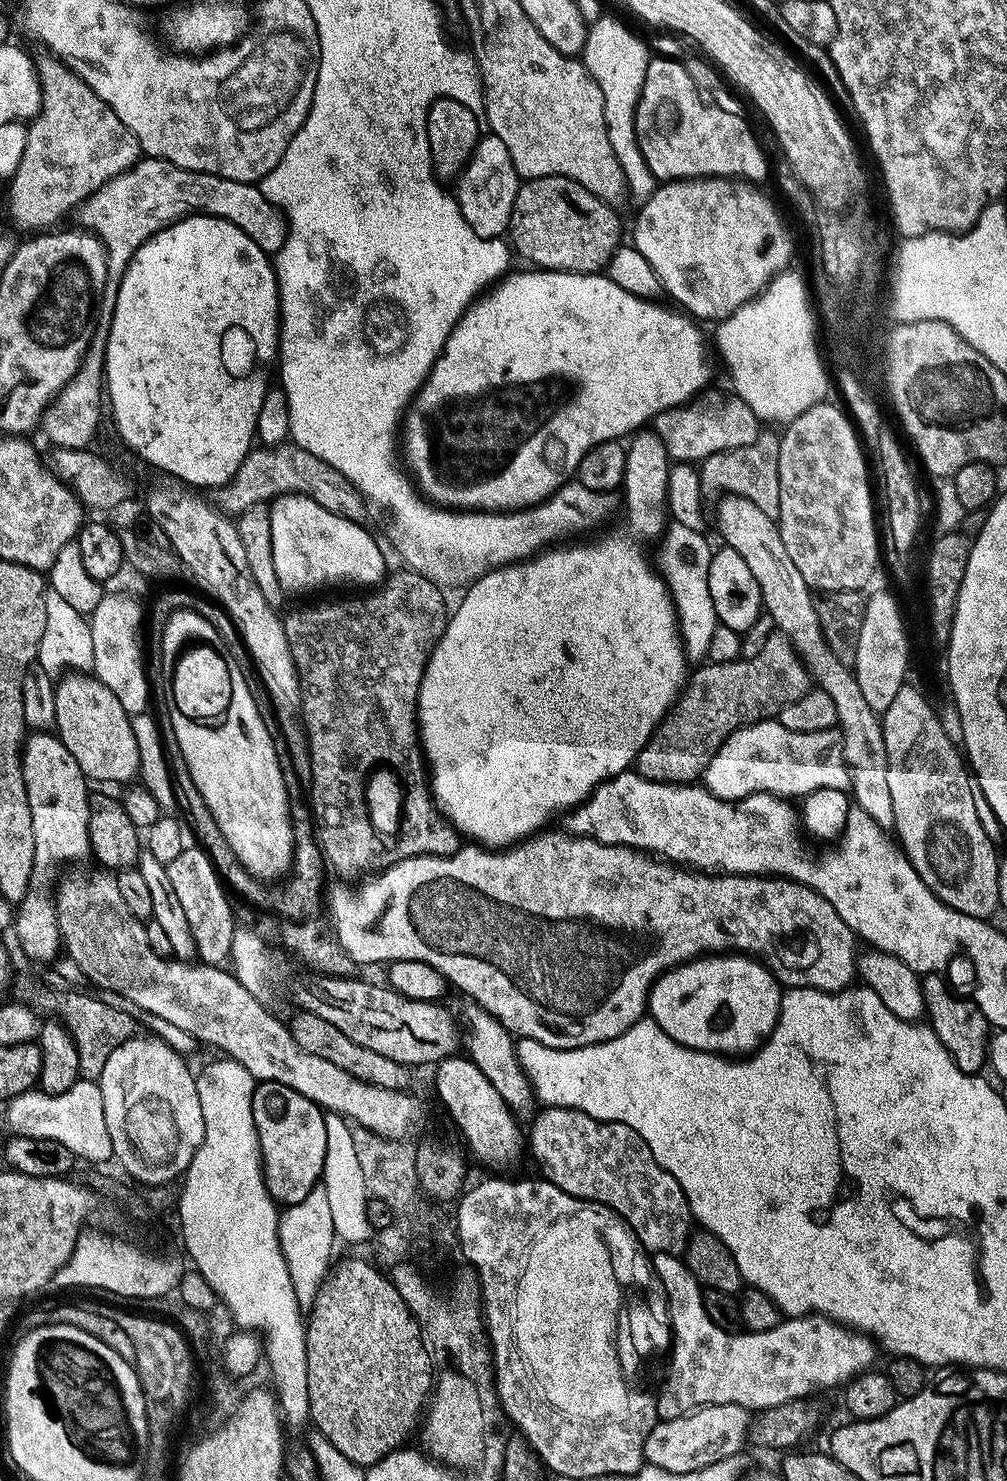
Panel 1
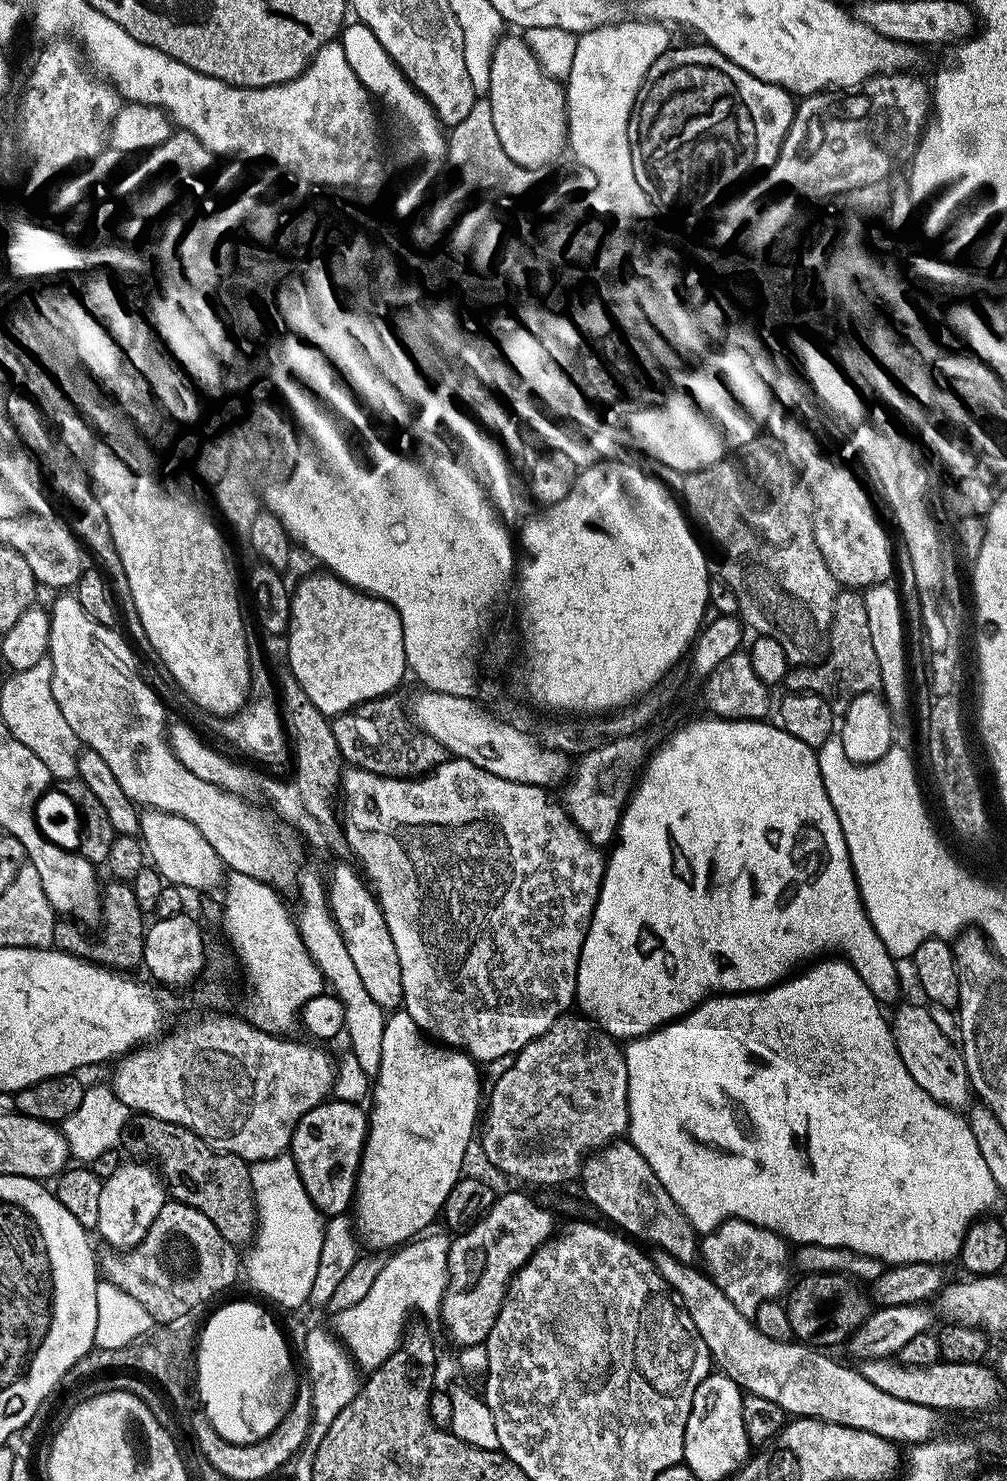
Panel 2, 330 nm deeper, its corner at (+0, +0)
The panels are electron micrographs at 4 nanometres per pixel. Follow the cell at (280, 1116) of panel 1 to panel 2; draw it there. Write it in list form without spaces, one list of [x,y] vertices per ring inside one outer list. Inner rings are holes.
[[[329,1098],[323,1104],[314,1106],[314,1110],[306,1110],[298,1126],[294,1126],[290,1154],[302,1178],[302,1186],[306,1186],[306,1194],[317,1210],[328,1218],[345,1215],[356,1199],[356,1176],[360,1172],[360,1155],[364,1153],[364,1143],[368,1137],[368,1112],[360,1107],[359,1103],[351,1100]]]

